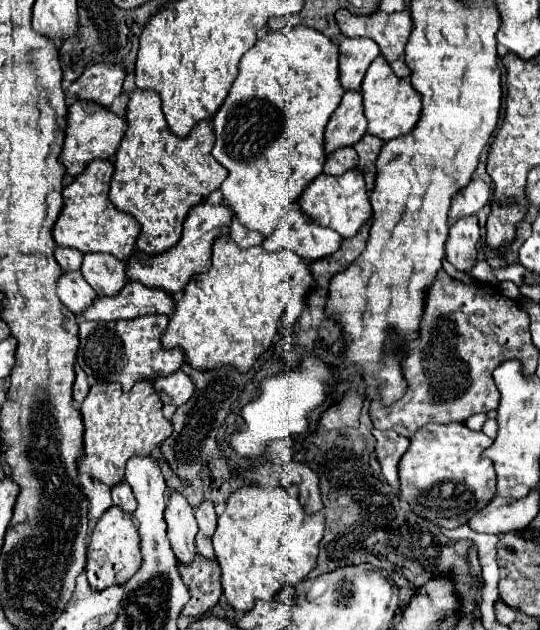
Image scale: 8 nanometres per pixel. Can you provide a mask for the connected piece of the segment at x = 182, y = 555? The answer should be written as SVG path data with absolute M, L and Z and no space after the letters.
M170 492L164 518L168 524L168 540L176 558L180 562L192 562L196 554L194 536L198 532L198 524L194 518L194 508L182 492Z

